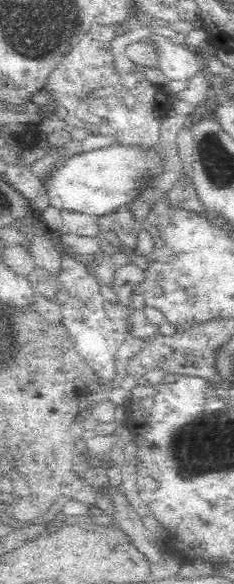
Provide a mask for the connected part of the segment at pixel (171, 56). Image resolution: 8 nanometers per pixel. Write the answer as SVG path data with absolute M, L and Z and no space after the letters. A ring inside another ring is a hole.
M165 31L153 36L161 50L160 70L171 81L189 82L201 72L206 72L198 52L176 44Z

